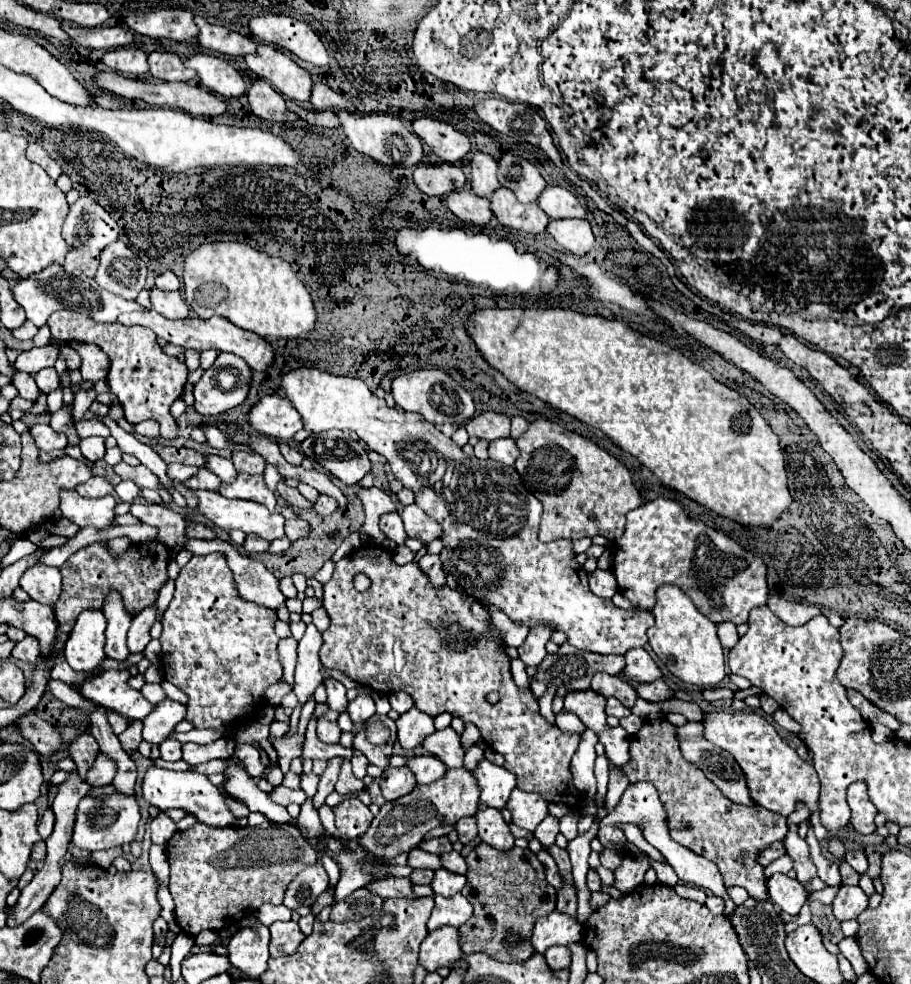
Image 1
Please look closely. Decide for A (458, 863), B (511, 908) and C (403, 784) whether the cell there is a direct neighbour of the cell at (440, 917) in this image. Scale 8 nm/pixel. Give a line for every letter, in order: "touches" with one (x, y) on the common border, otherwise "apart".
A: apart
B: touches (471, 906)
C: apart

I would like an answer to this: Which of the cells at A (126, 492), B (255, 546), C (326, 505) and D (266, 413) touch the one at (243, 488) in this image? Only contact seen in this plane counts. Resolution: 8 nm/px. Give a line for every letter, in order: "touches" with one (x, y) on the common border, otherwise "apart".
A: apart
B: apart
C: apart
D: apart

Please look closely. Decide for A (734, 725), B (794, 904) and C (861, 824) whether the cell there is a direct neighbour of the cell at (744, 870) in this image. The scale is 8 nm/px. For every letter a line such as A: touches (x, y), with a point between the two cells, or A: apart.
A: touches (771, 810)
B: touches (767, 888)
C: apart

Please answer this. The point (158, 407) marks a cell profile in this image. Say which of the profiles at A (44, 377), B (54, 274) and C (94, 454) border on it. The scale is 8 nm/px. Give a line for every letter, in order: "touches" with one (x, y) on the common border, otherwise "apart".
A: apart
B: touches (84, 315)
C: apart

